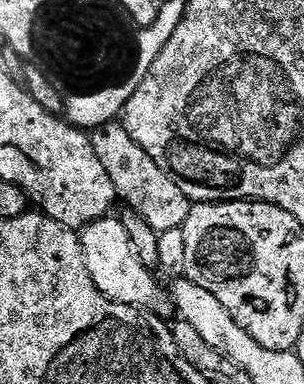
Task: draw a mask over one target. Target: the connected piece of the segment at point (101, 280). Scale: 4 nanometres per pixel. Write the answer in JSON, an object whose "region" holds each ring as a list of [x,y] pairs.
{"region":[[[115,216],[98,218],[90,222],[81,231],[85,264],[89,264],[89,276],[93,276],[93,284],[105,297],[114,302],[142,306],[144,310],[152,311],[160,316],[172,313],[173,302],[168,291],[159,287],[156,275],[141,264],[133,244],[129,240],[129,232],[125,232],[125,224]]]}

